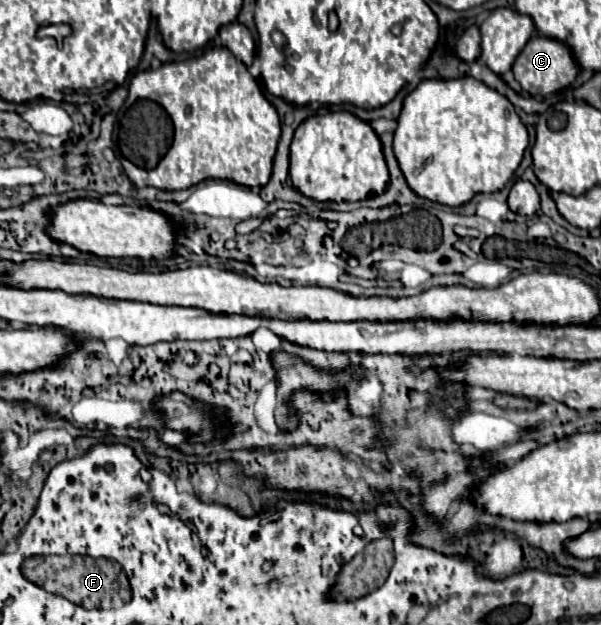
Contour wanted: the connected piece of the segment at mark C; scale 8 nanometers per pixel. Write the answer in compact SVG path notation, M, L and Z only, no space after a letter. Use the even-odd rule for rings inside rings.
M535 34L527 44L525 48L519 52L515 64L513 64L513 74L515 74L515 80L521 84L521 88L525 92L529 92L531 96L539 94L539 96L547 96L547 94L553 94L561 88L567 88L573 84L575 76L579 72L579 66L573 58L573 54L569 52L569 48L557 40L551 40L551 38L545 38L545 36L539 36Z

